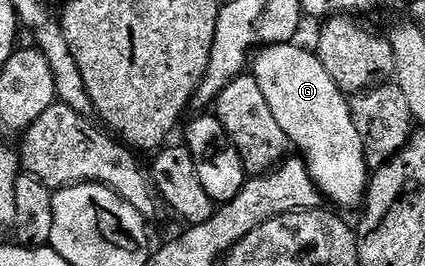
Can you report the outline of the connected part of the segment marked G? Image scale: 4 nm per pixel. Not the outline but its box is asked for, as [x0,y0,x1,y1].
[252,45,368,203]

